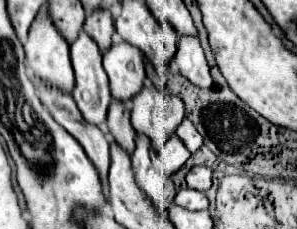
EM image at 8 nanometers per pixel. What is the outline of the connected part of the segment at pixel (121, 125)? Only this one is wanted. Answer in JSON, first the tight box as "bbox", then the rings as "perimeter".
{"bbox":[107,100,135,154],"perimeter":[[[113,100],[113,104],[109,106],[107,124],[109,124],[109,132],[113,140],[131,154],[135,148],[135,130],[131,128],[131,112],[127,102]]]}

